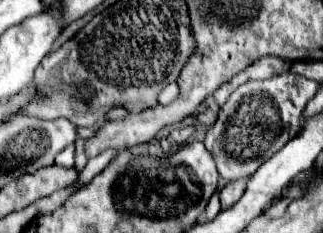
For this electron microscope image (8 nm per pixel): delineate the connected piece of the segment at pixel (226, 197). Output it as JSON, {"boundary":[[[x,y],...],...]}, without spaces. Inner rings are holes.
{"boundary":[[[244,177],[244,181],[232,181],[232,183],[228,183],[228,185],[220,191],[222,209],[228,209],[228,207],[244,193],[244,189],[246,189],[246,185],[248,185],[250,179],[252,179],[252,177]]]}

